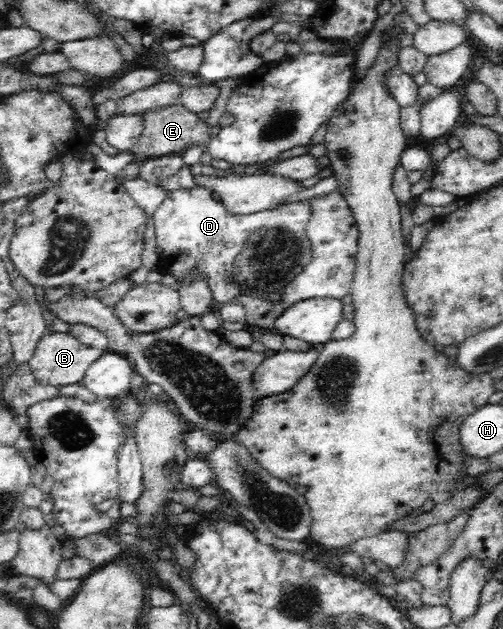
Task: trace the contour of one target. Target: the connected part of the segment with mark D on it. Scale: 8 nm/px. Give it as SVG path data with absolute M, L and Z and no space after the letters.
M183 187L180 189L175 189L173 191L168 191L166 197L161 201L161 204L156 208L154 212L154 226L155 226L155 234L156 234L156 245L158 248L161 248L160 260L159 264L159 272L166 274L170 273L175 278L175 283L173 283L173 288L177 289L178 292L178 284L180 280L183 278L184 274L196 273L196 270L201 267L201 273L203 273L203 277L207 280L207 285L211 289L211 296L213 297L213 308L218 307L219 305L227 304L234 300L235 297L239 295L249 295L253 296L258 292L273 292L273 290L277 290L277 288L281 288L285 283L289 282L294 276L307 264L309 264L309 260L313 258L313 251L310 240L306 237L305 225L309 220L309 217L312 214L311 211L310 199L300 200L298 202L291 203L283 203L275 208L269 210L263 210L261 212L255 212L255 214L243 215L241 216L231 216L226 208L223 206L223 203L220 201L215 201L213 198L213 193L210 190L207 190L203 187L193 187L187 188Z

